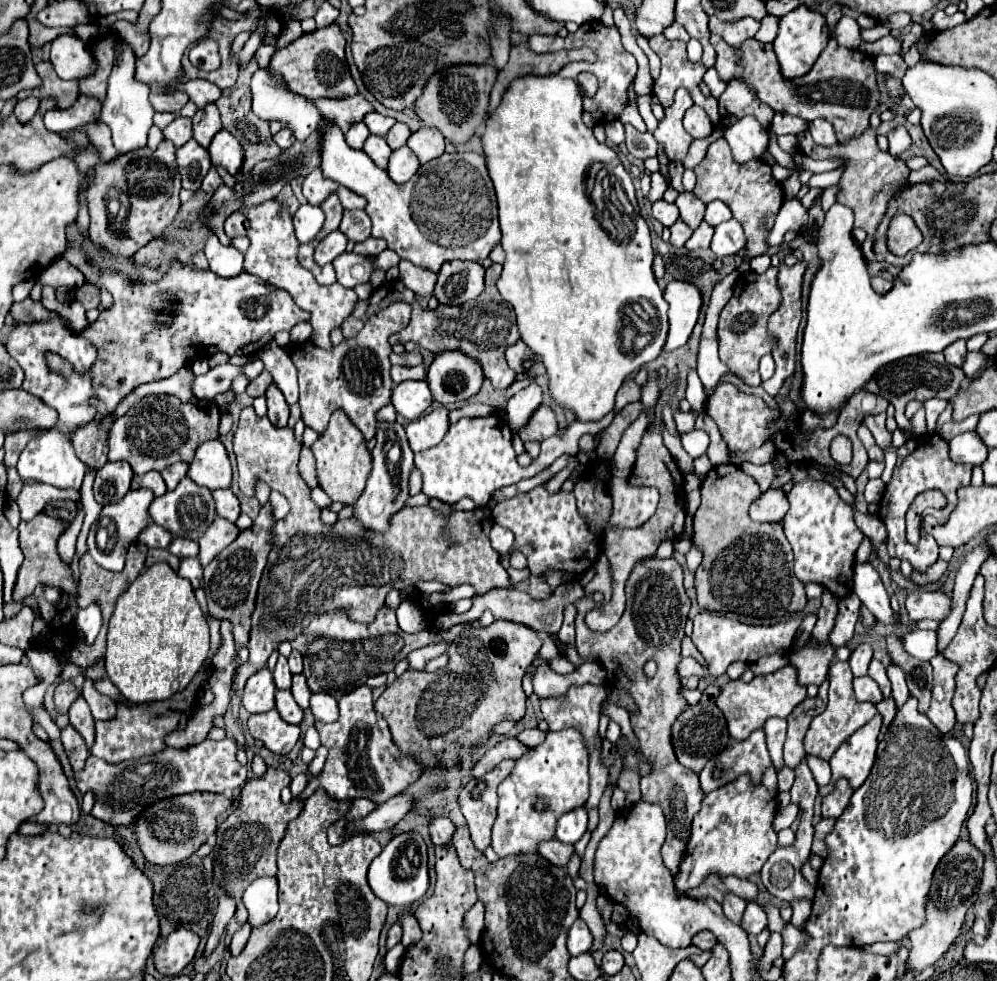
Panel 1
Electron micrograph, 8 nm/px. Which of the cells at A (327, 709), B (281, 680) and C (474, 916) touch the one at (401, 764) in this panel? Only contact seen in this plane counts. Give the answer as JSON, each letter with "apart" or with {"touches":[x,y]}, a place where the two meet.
{"A":{"touches":[335,719]},"B":"apart","C":"apart"}

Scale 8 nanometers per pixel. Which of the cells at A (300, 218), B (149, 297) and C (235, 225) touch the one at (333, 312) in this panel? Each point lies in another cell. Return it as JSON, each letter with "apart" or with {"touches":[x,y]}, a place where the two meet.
{"A":{"touches":[293,230]},"B":{"touches":[274,286]},"C":{"touches":[249,223]}}

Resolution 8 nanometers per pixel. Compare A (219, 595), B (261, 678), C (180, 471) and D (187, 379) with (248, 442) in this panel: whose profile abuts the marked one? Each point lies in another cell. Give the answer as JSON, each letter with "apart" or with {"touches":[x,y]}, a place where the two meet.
{"A":{"touches":[259,582]},"B":{"touches":[248,678]},"C":"apart","D":"apart"}

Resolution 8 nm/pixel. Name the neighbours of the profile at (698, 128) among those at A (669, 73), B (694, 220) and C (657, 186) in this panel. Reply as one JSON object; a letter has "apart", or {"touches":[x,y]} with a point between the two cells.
{"A":{"touches":[706,113]},"B":"apart","C":"apart"}

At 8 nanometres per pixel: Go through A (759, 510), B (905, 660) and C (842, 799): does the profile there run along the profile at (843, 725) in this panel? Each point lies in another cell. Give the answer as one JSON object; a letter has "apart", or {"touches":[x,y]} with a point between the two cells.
{"A":"apart","B":"apart","C":"apart"}

